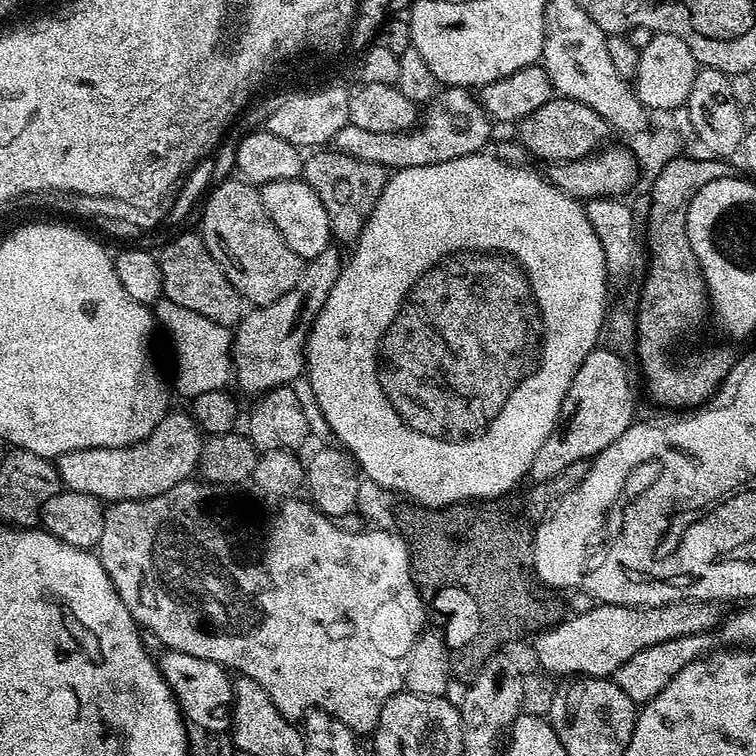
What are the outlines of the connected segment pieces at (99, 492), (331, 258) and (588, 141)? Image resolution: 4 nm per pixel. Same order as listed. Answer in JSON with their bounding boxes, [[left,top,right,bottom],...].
[[55,411,202,502],[232,246,342,394],[514,98,610,166]]

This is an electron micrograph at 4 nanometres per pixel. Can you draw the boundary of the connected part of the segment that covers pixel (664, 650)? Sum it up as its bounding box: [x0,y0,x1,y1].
[615,615,744,706]

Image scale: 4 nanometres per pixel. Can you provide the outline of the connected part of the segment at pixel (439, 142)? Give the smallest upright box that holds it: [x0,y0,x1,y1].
[331,86,493,170]

